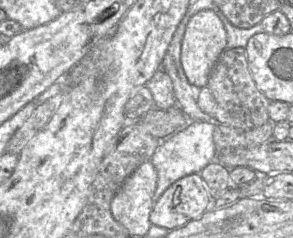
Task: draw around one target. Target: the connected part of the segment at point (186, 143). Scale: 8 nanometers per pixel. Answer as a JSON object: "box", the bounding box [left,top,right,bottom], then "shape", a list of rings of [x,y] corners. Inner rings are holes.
{"box":[150,121,216,204],"shape":[[[189,121],[184,128],[161,141],[150,159],[157,172],[157,186],[153,196],[153,204],[174,182],[186,175],[199,174],[209,163],[216,160],[216,148],[213,141],[215,125],[214,121]]]}

